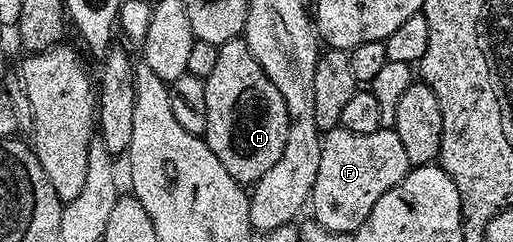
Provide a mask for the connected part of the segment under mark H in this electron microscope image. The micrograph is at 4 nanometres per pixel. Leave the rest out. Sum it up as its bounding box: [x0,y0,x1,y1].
[204,37,290,184]

